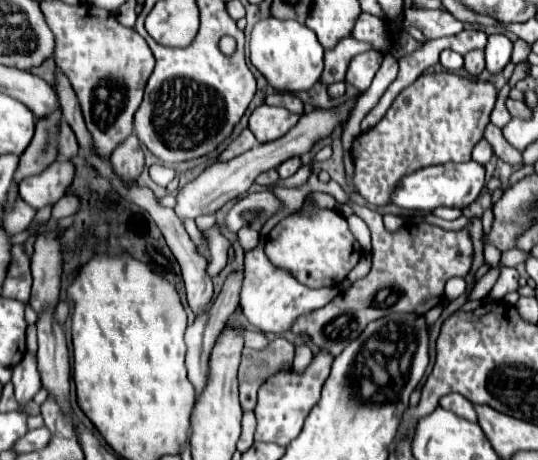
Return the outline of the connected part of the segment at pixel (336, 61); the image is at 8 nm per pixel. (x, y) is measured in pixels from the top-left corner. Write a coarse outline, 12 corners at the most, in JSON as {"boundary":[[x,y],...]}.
{"boundary":[[343,39],[327,49],[321,83],[343,81],[349,61],[371,51],[371,45]]}

